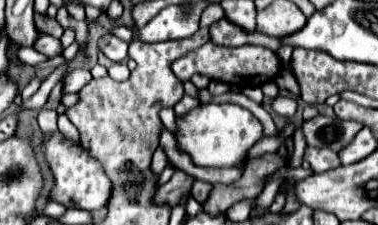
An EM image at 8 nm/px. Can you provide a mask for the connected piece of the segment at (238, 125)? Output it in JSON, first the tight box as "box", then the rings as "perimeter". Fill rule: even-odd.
{"box":[176,103,262,167],"perimeter":[[[208,103],[202,105],[186,115],[188,123],[182,123],[182,119],[176,119],[178,125],[178,143],[180,149],[190,153],[192,161],[202,167],[230,167],[244,161],[246,151],[262,137],[262,125],[260,121],[244,107],[232,105],[232,103]]]}

